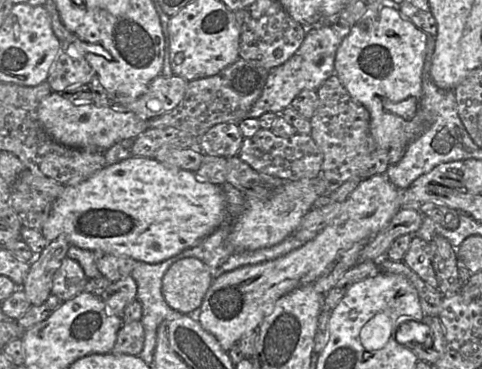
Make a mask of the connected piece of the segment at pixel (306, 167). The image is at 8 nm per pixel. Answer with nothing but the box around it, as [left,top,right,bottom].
[237,128,323,180]

